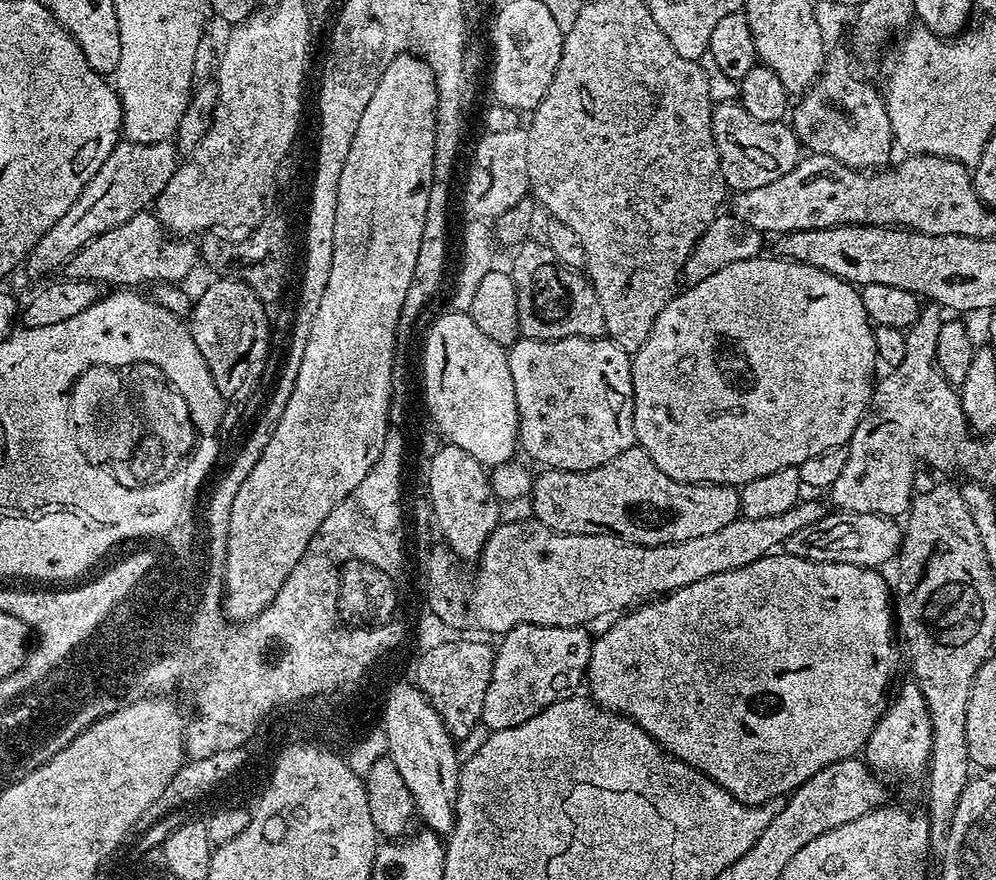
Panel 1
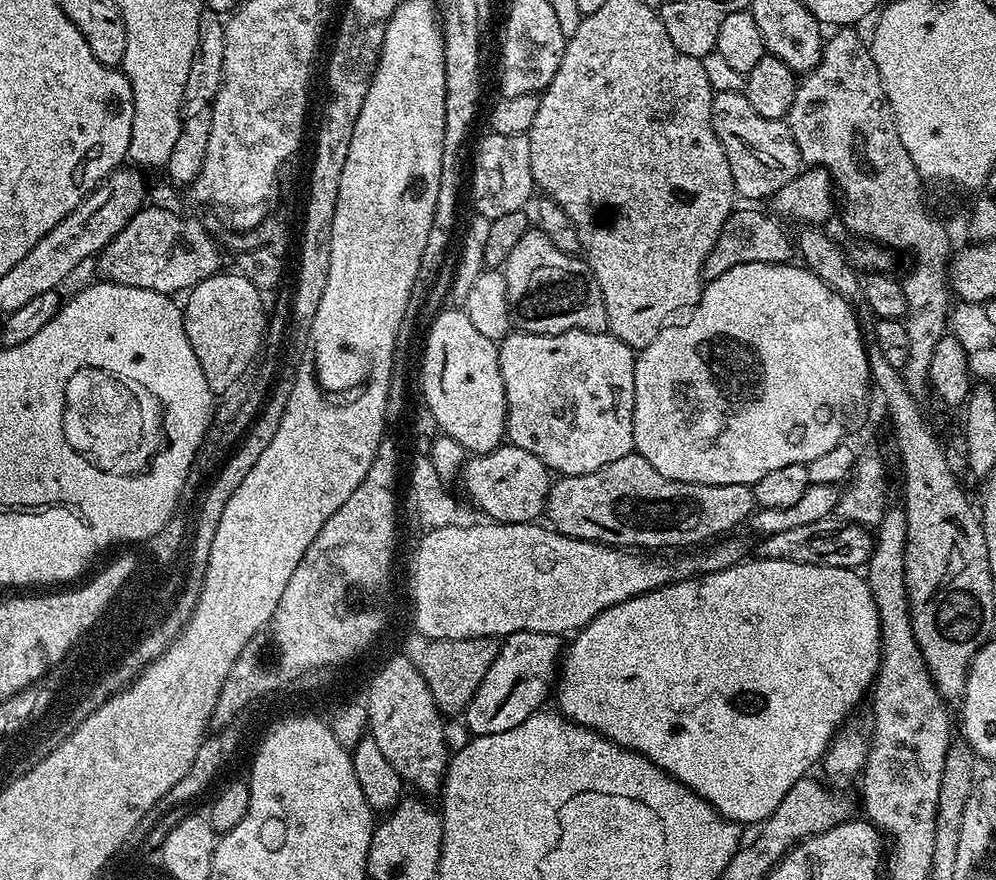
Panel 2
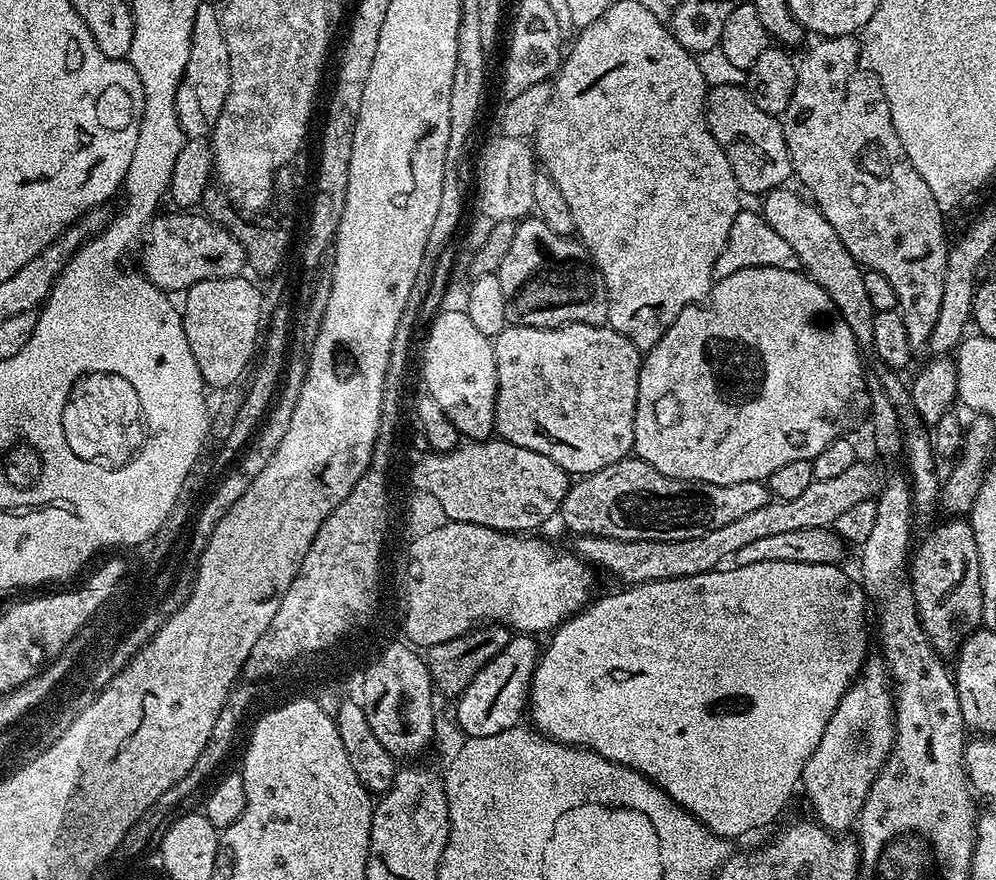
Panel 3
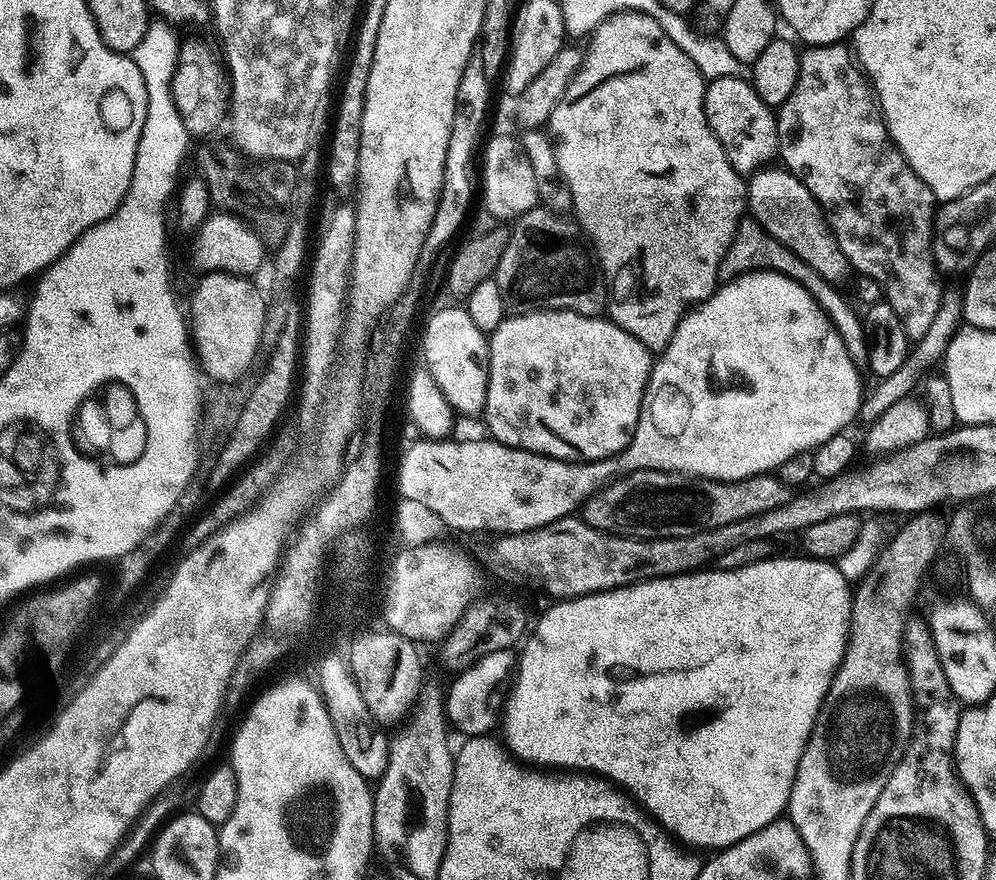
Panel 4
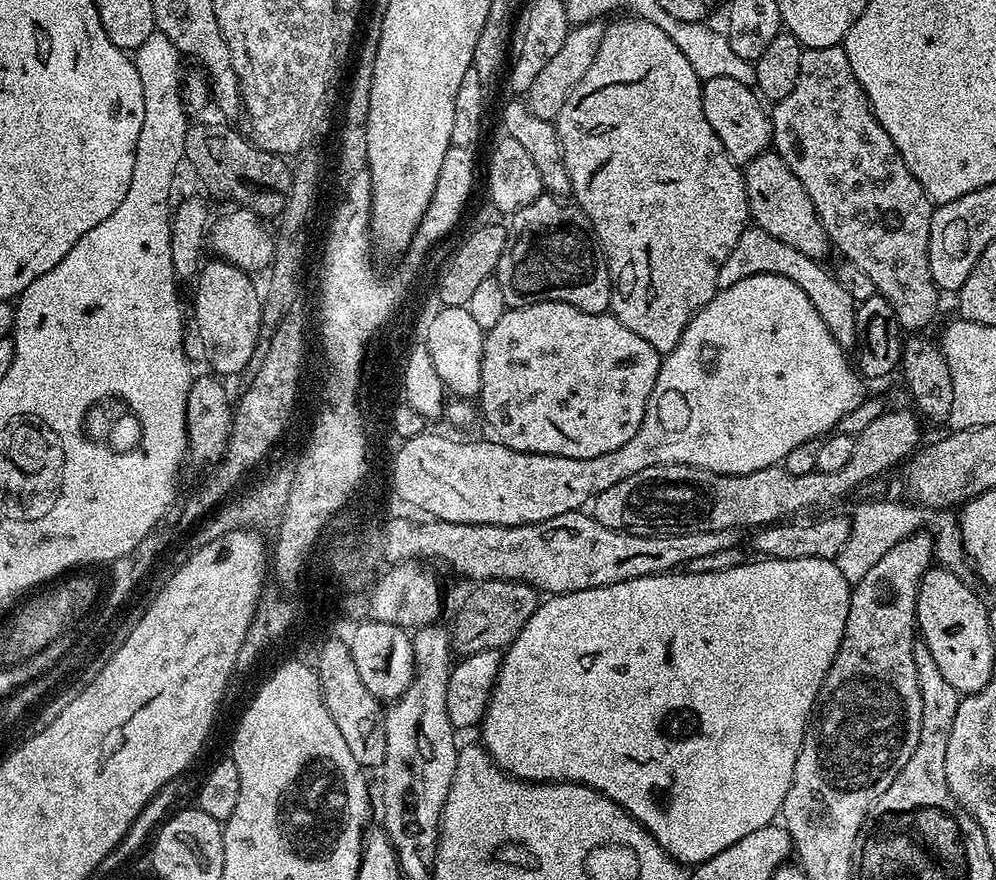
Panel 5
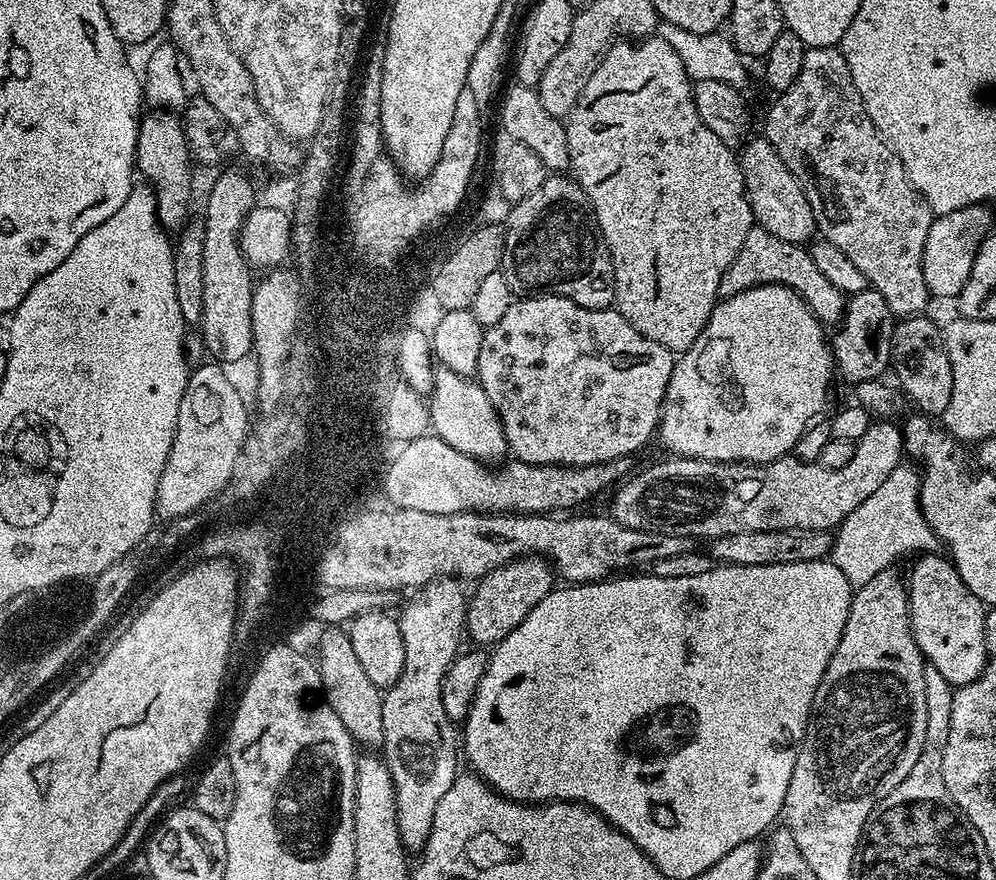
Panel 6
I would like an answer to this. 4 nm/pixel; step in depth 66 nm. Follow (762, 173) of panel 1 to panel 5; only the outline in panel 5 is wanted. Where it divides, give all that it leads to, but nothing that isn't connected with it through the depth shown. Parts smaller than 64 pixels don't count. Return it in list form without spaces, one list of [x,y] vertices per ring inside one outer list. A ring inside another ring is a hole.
[[[710,78],[703,81],[702,110],[706,114],[706,122],[710,122],[710,130],[718,134],[726,154],[737,166],[747,166],[754,158],[769,151],[772,121],[763,106],[761,97],[749,85],[734,82],[734,78]]]

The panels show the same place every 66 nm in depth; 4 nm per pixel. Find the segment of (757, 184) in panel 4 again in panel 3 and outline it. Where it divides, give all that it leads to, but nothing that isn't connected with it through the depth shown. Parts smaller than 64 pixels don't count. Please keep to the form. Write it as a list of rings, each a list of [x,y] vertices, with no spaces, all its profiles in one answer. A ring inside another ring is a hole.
[[[781,186],[763,197],[762,215],[764,220],[770,226],[774,226],[775,232],[787,244],[794,246],[794,254],[798,254],[801,269],[815,284],[822,286],[822,290],[826,290],[826,294],[836,306],[837,313],[859,333],[860,357],[865,365],[873,364],[876,367],[874,374],[880,383],[880,391],[888,395],[889,402],[892,403],[897,416],[900,417],[900,427],[904,430],[902,456],[906,464],[908,460],[906,472],[910,477],[912,503],[917,509],[934,506],[936,508],[942,487],[942,476],[936,473],[937,453],[933,451],[929,429],[922,423],[915,406],[912,405],[912,393],[909,385],[900,381],[901,373],[899,371],[880,363],[878,350],[874,350],[874,338],[869,331],[872,303],[866,294],[866,282],[861,265],[857,264],[855,258],[850,254],[850,250],[846,250],[846,246],[842,246],[842,238],[838,238],[838,234],[834,234],[834,226],[830,226],[830,222],[826,222],[826,218],[815,203],[808,198],[803,200],[798,193],[791,192],[790,189],[791,187]]]

